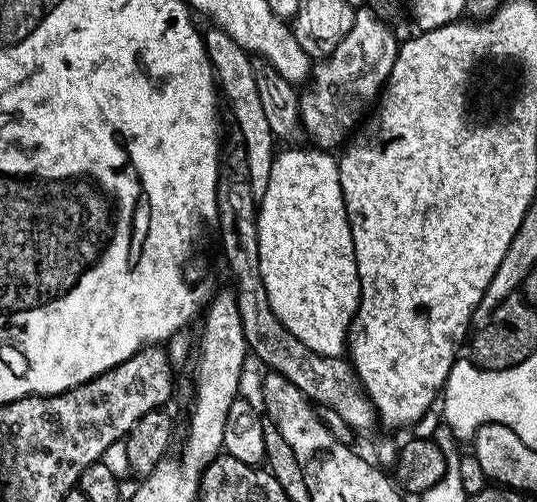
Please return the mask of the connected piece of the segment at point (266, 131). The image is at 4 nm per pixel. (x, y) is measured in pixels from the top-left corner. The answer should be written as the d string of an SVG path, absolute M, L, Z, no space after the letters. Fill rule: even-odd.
M211 25L210 31L205 31L204 41L206 55L214 66L216 85L221 97L230 105L230 114L234 117L237 133L242 135L244 148L248 156L248 176L252 180L252 188L255 195L262 195L268 188L268 176L272 172L274 155L276 153L276 139L274 130L268 128L268 120L260 101L259 86L256 84L256 62L253 57L240 44L228 36L220 27ZM275 145L275 146L274 146Z

